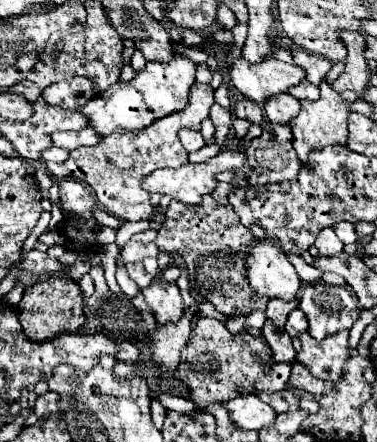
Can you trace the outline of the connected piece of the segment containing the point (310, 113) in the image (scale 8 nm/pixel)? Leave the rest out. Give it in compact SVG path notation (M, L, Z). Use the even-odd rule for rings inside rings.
M322 82L318 102L302 102L302 110L298 112L298 116L294 116L294 122L290 122L292 134L294 134L294 150L298 152L300 162L306 162L310 150L314 150L314 148L324 148L330 144L342 144L342 146L346 144L348 108L356 98L358 98L356 92L340 94L328 82ZM316 132L324 132L324 134L316 134Z

